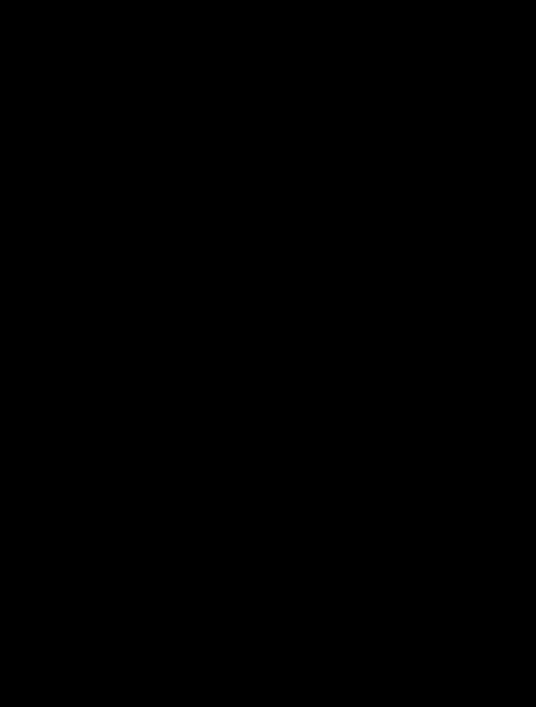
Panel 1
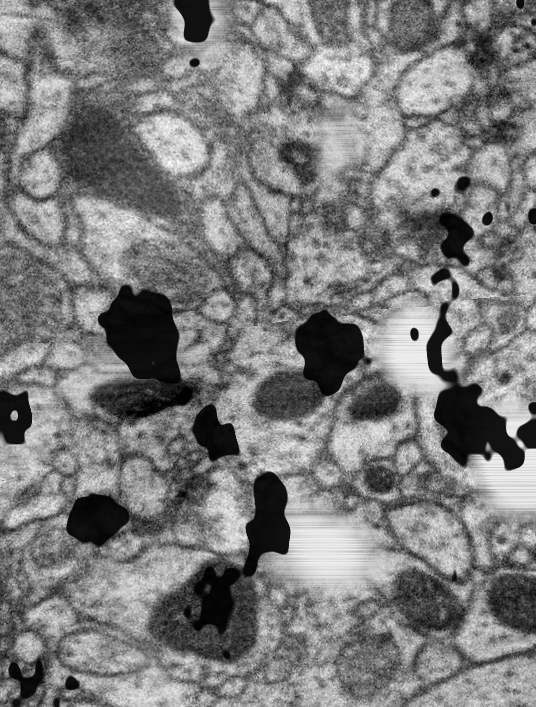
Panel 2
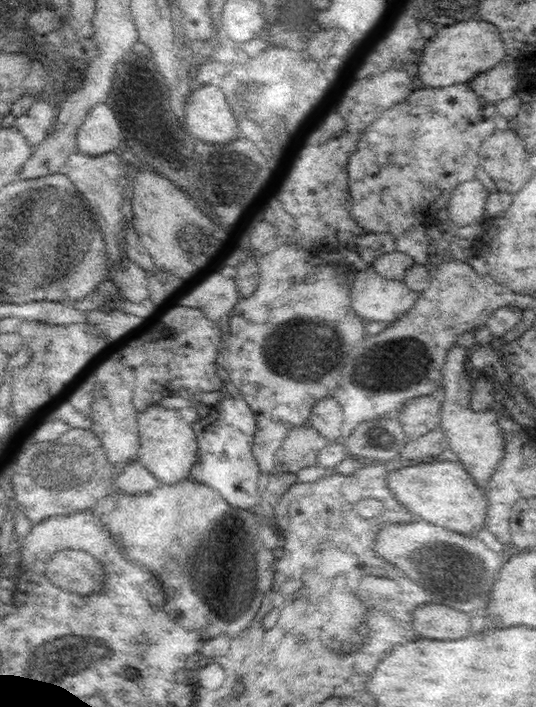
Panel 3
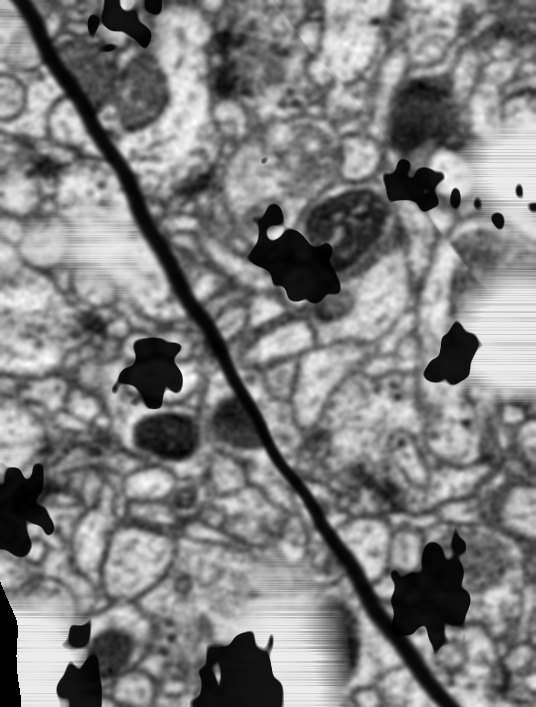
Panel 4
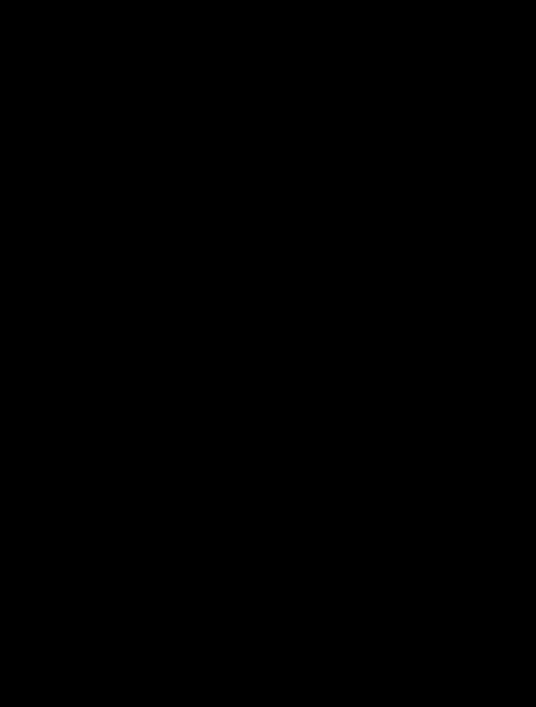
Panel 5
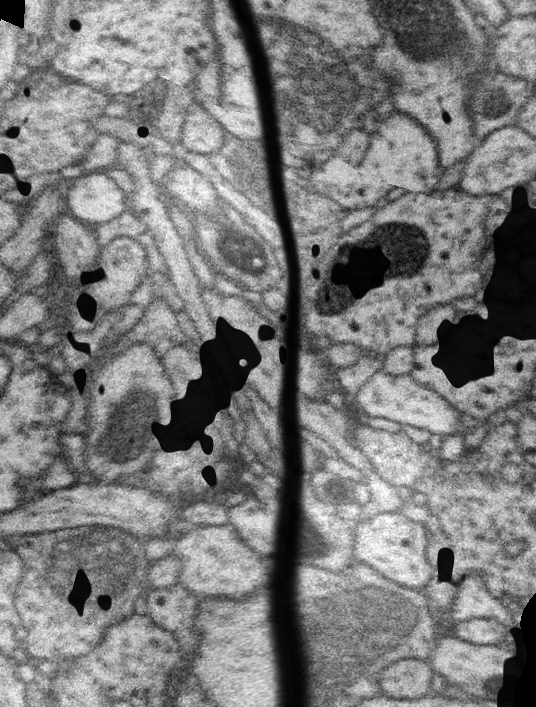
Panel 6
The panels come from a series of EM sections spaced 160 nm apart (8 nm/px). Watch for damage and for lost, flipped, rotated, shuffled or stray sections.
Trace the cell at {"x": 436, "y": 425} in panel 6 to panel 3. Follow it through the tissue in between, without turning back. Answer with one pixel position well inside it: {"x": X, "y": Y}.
{"x": 374, "y": 297}

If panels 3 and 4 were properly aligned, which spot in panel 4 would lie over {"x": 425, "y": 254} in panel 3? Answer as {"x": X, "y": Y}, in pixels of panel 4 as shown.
{"x": 128, "y": 325}

